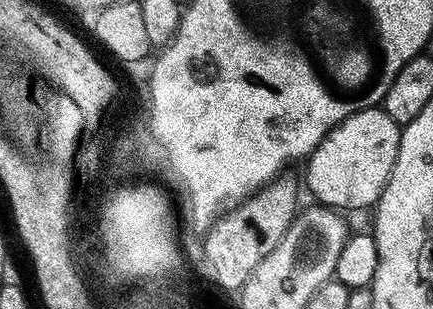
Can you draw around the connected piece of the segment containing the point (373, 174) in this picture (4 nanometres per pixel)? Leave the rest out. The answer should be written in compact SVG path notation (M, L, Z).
M366 105L351 110L346 120L325 135L310 156L306 167L306 183L317 202L339 212L373 208L390 180L392 165L398 152L400 125L388 117L381 106Z

